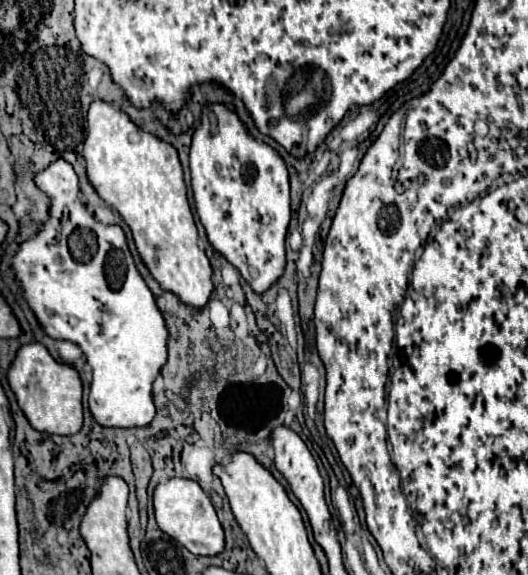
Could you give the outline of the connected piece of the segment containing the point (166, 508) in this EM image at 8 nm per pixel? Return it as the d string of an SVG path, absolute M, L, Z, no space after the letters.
M170 478L168 482L156 486L152 500L158 528L176 542L180 542L182 546L186 546L192 554L214 556L224 550L224 530L218 522L210 498L204 494L198 482L186 478Z

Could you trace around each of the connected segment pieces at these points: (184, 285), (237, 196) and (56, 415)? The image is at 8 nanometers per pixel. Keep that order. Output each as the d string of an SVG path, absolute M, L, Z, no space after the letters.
M96 100L88 110L84 160L90 184L132 230L136 250L152 278L182 304L204 310L216 284L212 266L198 248L198 230L188 206L178 152L160 138L142 132L112 104Z
M210 106L204 110L202 124L192 136L190 172L196 212L206 228L208 242L242 274L256 294L266 292L286 268L284 240L290 226L290 186L284 160L268 144L248 136L244 124L230 108Z
M30 342L20 346L16 352L16 358L12 360L6 372L6 378L12 392L16 394L18 406L22 408L24 416L28 418L34 430L46 432L46 434L70 436L82 428L84 414L82 414L80 376L72 366L54 360L42 344Z

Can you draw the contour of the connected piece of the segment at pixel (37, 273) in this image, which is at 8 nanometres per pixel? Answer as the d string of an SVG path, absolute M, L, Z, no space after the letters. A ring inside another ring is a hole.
M58 160L38 172L34 184L50 198L50 210L38 234L24 240L12 258L22 296L50 338L70 340L82 348L92 368L88 406L94 420L102 428L148 426L156 414L152 382L168 358L168 330L152 292L134 266L124 230L114 224L102 226L94 220L78 200L78 176L66 160ZM78 228L88 230L96 238L96 248L90 252L88 262L76 262L68 248L68 238ZM110 250L120 250L126 258L126 280L120 290L112 290L104 276Z

